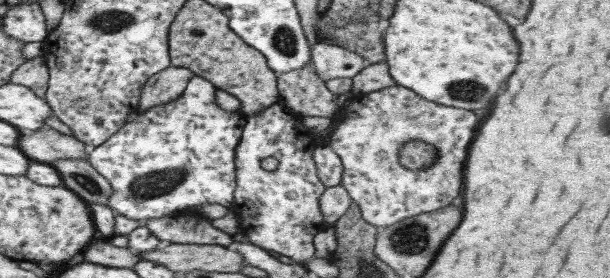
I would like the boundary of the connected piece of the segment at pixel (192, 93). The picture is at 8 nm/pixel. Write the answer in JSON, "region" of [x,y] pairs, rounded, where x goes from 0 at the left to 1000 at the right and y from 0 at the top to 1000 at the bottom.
{"region":[[[316,273],[307,302],[302,331],[284,363],[256,378],[251,392],[241,392],[234,406],[226,406],[228,417],[215,439],[203,446],[192,478],[187,478],[159,529],[148,532],[146,586],[184,665],[184,698],[179,705],[177,741],[192,770],[205,773],[211,788],[220,788],[238,802],[238,795],[251,784],[266,784],[274,770],[284,770],[297,759],[305,759],[318,741],[331,741],[338,730],[367,737],[377,748],[382,734],[384,687],[387,676],[387,594],[385,547],[392,522],[392,504],[397,496],[397,471],[403,446],[402,417],[393,403],[375,406],[375,399],[359,392],[359,374],[351,363],[354,313],[333,277]]]}

